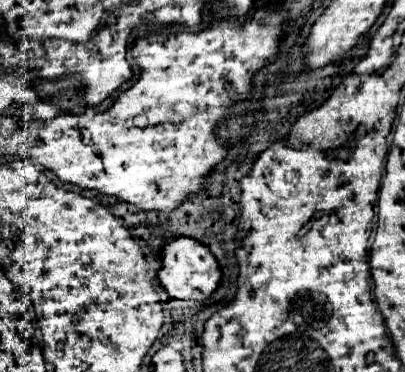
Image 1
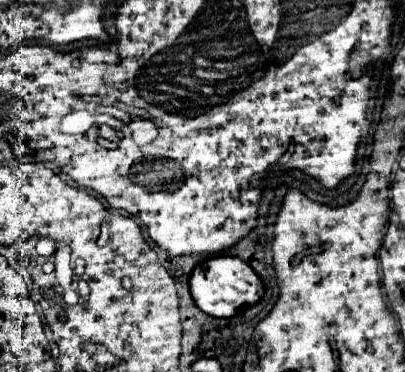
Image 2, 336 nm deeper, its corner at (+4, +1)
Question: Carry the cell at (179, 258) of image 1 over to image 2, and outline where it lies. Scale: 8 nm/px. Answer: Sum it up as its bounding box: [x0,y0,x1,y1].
[190,256,264,318]

